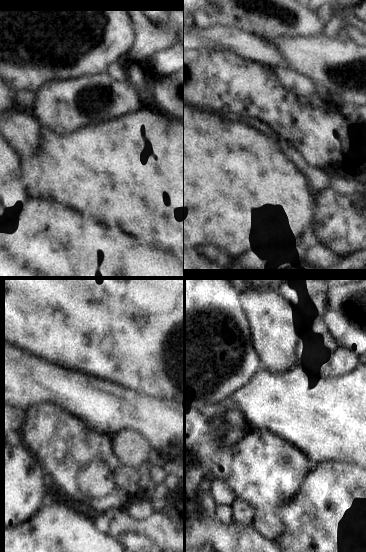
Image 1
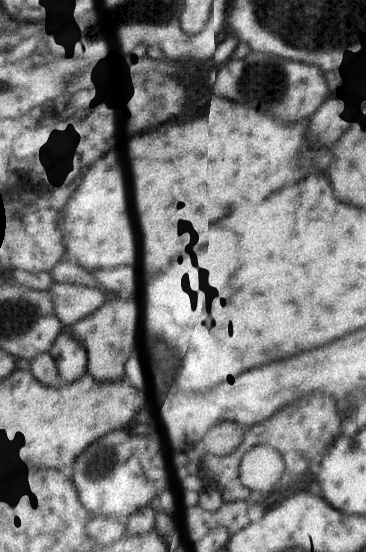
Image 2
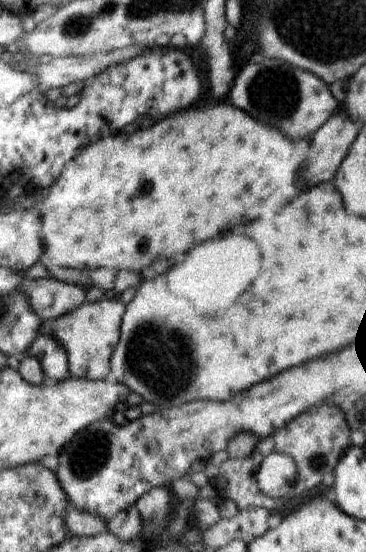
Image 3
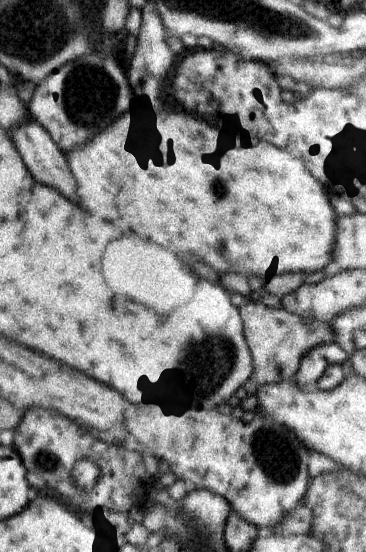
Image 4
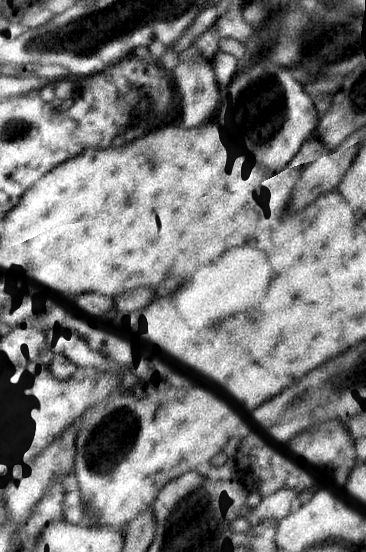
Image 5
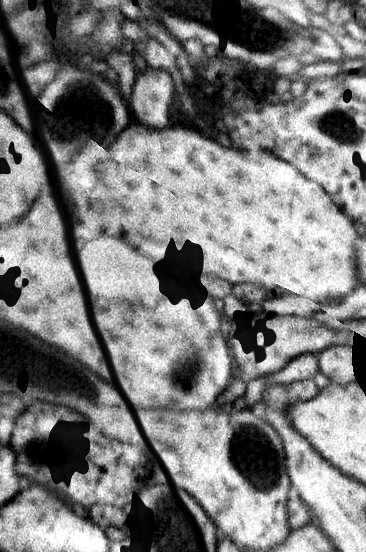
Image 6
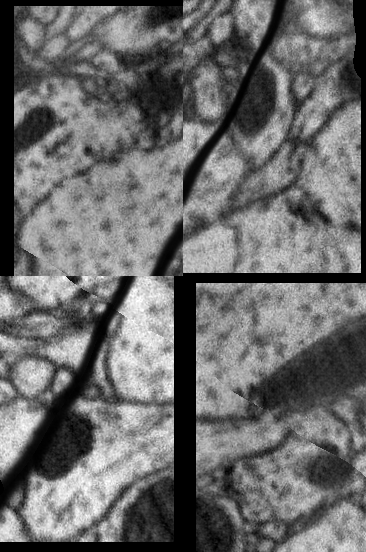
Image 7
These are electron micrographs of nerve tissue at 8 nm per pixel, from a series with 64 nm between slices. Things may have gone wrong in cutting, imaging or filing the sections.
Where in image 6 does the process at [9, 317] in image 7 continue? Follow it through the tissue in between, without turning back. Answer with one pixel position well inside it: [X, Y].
[361, 304]

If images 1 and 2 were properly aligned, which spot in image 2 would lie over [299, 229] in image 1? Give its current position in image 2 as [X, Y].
[81, 244]

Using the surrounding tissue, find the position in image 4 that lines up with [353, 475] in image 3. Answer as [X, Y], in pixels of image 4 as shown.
[12, 475]

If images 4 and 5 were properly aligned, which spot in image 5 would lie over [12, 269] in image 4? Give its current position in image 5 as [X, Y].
[363, 272]

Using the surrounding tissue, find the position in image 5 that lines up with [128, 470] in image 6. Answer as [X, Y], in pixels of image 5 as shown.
[259, 459]

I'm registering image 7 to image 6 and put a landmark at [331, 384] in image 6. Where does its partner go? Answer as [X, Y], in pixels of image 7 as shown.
[36, 392]

